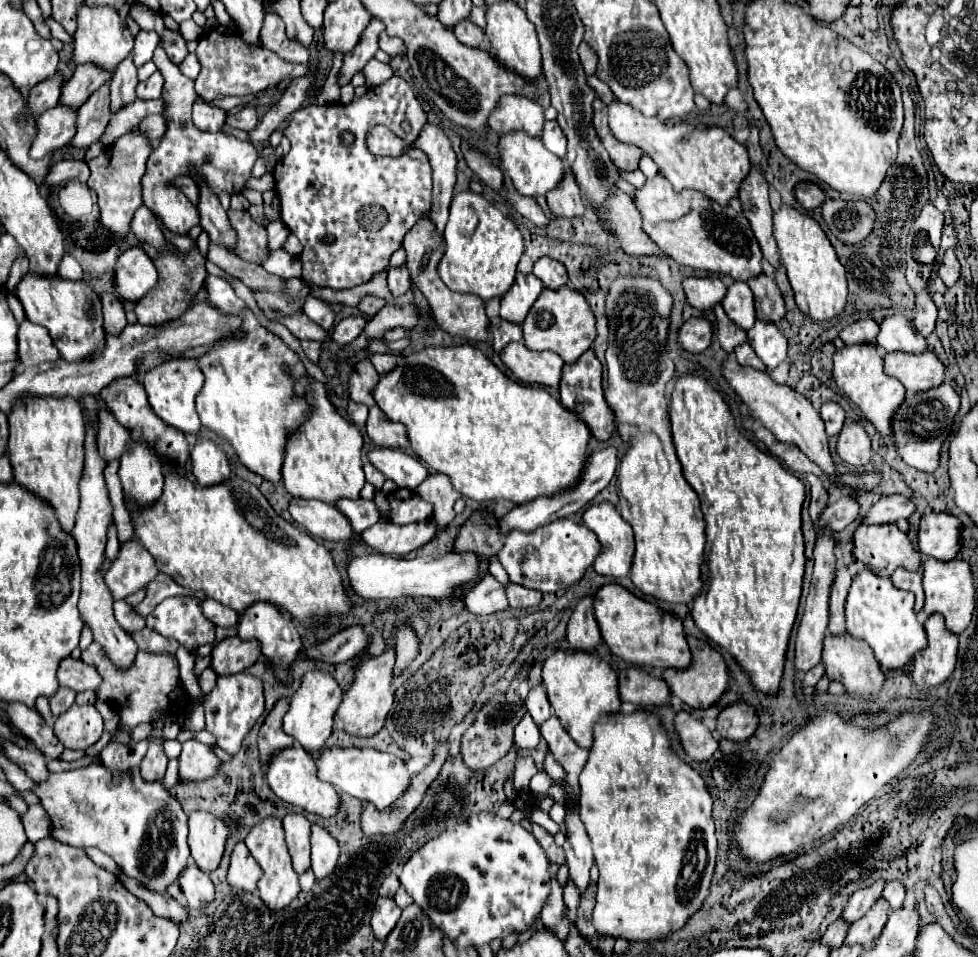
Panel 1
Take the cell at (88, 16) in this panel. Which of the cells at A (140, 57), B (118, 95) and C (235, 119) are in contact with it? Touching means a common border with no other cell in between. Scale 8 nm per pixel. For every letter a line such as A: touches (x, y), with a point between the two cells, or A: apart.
A: touches (132, 46)
B: touches (119, 65)
C: apart

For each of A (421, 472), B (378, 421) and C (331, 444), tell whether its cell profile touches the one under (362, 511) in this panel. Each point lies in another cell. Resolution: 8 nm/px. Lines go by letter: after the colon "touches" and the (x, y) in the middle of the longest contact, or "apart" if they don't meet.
A: apart
B: apart
C: touches (346, 499)

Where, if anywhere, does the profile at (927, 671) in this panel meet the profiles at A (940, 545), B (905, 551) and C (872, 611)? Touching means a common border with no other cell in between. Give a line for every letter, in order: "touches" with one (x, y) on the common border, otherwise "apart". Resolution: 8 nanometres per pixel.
A: apart
B: apart
C: touches (927, 640)

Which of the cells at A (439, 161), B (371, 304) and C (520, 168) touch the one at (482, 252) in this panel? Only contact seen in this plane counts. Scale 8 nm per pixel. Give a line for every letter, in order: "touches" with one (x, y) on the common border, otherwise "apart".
A: touches (448, 212)
B: apart
C: apart

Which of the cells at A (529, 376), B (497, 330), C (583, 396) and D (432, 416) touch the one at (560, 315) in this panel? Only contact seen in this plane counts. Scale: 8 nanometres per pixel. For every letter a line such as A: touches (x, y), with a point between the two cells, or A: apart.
A: touches (544, 350)
B: touches (522, 331)
C: touches (579, 356)
D: apart

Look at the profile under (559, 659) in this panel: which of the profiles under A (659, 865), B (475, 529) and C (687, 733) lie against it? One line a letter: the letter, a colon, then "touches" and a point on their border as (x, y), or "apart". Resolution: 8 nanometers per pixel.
A: touches (595, 725)
B: apart
C: apart

